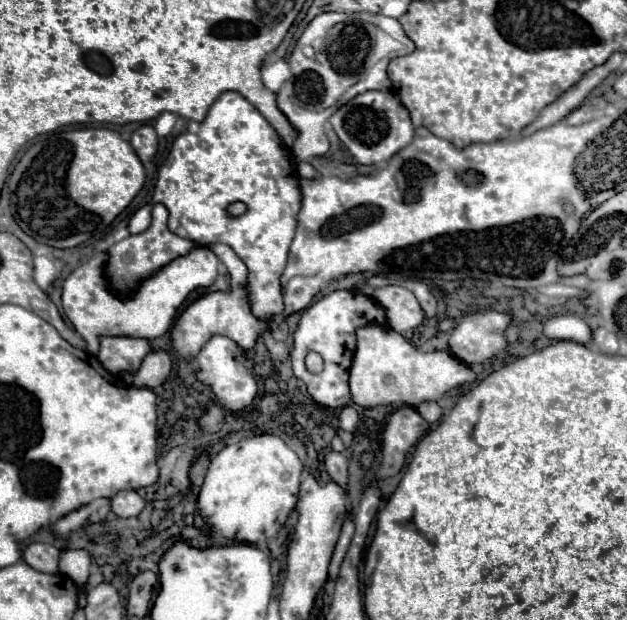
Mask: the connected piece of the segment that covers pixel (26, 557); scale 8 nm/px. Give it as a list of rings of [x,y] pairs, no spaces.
[[[31,543],[23,551],[23,561],[41,573],[57,573],[59,557],[61,551],[49,543]]]

